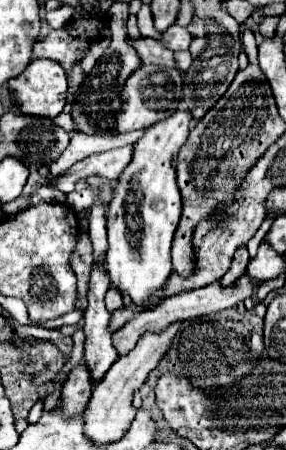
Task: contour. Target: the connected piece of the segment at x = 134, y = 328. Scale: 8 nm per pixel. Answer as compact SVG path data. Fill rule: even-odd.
M245 275L239 283L235 283L235 287L231 287L231 291L223 291L221 283L215 281L211 285L201 287L201 289L191 289L191 291L183 291L183 293L171 295L159 307L147 309L147 311L141 311L141 313L135 313L119 331L115 331L115 349L119 351L119 355L125 355L127 351L131 351L135 347L135 343L143 335L143 331L147 331L147 333L159 331L161 333L163 329L167 329L169 325L173 325L177 321L185 321L185 319L201 317L201 315L211 315L211 313L217 313L217 311L235 307L237 303L241 303L245 299L253 299L257 295L257 291L259 291L259 285L261 283L255 283L249 275Z

